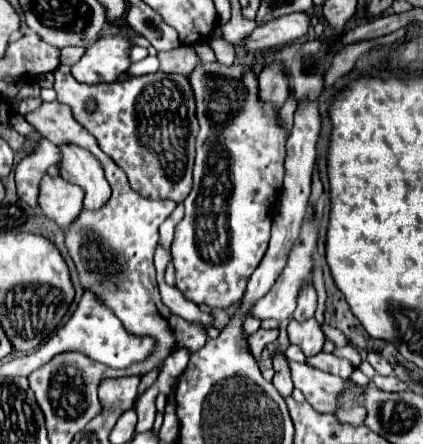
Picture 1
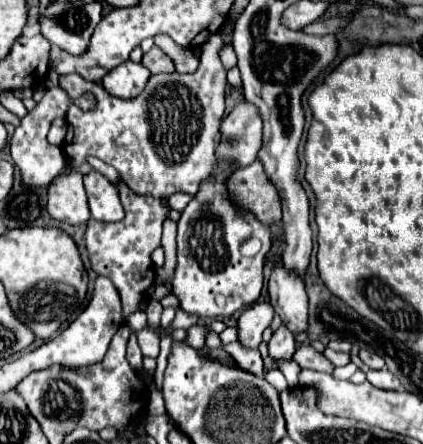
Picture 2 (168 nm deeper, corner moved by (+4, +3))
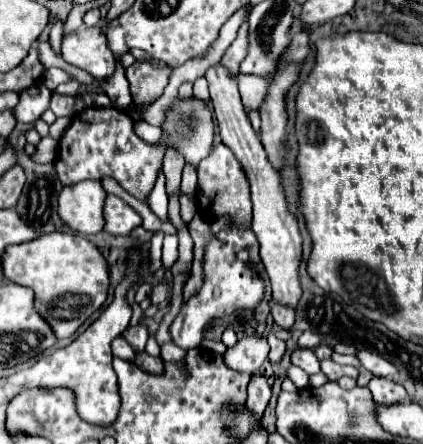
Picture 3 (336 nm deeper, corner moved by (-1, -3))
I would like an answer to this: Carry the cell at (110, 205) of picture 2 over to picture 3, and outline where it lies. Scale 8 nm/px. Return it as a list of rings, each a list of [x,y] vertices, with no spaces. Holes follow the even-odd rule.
[[[108,195],[104,217],[106,217],[104,231],[108,231],[110,235],[128,237],[132,233],[132,229],[142,225],[142,217],[124,199],[120,199],[116,195]]]

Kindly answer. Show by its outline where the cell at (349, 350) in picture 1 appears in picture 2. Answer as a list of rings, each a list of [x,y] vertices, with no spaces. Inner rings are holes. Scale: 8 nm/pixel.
[[[325,349],[323,351],[323,355],[335,365],[335,367],[339,367],[339,365],[347,365],[351,359],[349,359],[349,353],[341,353],[341,351],[333,351],[333,349]]]

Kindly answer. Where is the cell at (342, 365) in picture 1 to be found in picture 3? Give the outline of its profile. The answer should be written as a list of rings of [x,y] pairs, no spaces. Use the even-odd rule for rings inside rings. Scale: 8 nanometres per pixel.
[[[302,347],[294,349],[292,355],[290,355],[290,363],[302,367],[302,369],[304,369],[306,373],[310,373],[310,375],[320,371],[320,361],[316,359],[316,355],[314,355],[312,349],[302,349]]]

